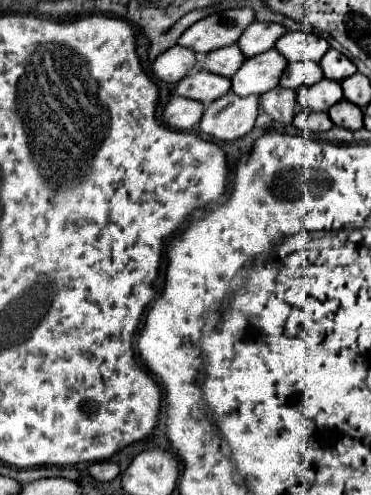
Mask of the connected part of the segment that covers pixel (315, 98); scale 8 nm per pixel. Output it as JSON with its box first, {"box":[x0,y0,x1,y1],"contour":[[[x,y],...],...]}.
{"box":[301,79,343,111],"contour":[[[323,79],[323,81],[315,83],[313,87],[305,89],[301,103],[309,111],[327,111],[331,105],[335,105],[341,99],[343,99],[341,83],[331,81],[331,79]]]}

